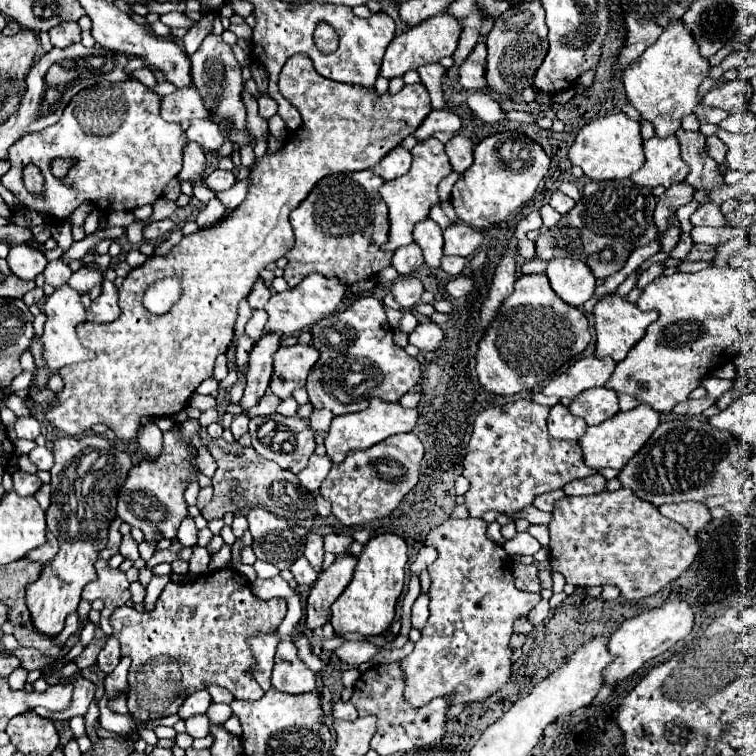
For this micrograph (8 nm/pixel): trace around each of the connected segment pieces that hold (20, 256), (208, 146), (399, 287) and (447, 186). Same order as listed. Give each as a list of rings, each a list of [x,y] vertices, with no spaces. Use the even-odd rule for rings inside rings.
[[[27,244],[11,246],[7,262],[9,262],[13,274],[19,276],[19,278],[23,278],[23,280],[33,280],[47,266],[47,258],[43,256],[43,252],[31,248]]]
[[[193,120],[191,122],[191,128],[187,130],[187,138],[197,142],[199,146],[203,146],[205,152],[217,152],[225,142],[217,124],[203,122],[203,120]]]
[[[401,276],[393,282],[391,286],[391,292],[395,296],[395,300],[405,308],[405,310],[411,310],[419,300],[421,300],[421,294],[423,294],[423,282],[415,276]]]
[[[451,172],[451,174],[439,184],[439,196],[441,196],[441,200],[447,200],[447,198],[449,198],[451,188],[453,188],[453,184],[455,184],[459,178],[461,178],[459,172]]]

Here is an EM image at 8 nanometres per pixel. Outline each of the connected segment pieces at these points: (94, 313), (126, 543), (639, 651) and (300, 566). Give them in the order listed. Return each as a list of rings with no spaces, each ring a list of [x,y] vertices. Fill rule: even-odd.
[[[103,280],[103,294],[91,302],[87,310],[87,322],[111,322],[119,316],[119,306],[117,306],[117,288],[113,282]]]
[[[127,534],[127,536],[123,536],[123,542],[121,542],[121,548],[119,548],[119,552],[125,556],[125,558],[129,558],[129,560],[137,560],[139,558],[139,550],[137,550],[137,542],[133,540],[133,536],[131,534]]]
[[[685,600],[677,602],[665,602],[659,608],[647,610],[643,614],[637,614],[633,618],[627,618],[611,636],[609,640],[609,652],[615,654],[615,660],[605,670],[605,682],[621,682],[627,676],[631,676],[637,668],[641,668],[647,660],[663,654],[673,644],[683,640],[693,628],[693,610]]]
[[[303,556],[291,566],[291,572],[299,584],[307,584],[307,586],[313,586],[319,576],[319,572],[313,570],[313,566],[309,566],[307,558],[303,558]]]

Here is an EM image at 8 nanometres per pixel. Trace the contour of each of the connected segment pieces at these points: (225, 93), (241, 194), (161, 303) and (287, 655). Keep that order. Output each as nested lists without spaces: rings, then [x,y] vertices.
[[[207,34],[207,38],[201,42],[199,50],[191,56],[191,72],[193,72],[193,86],[203,96],[205,106],[213,114],[219,114],[221,118],[231,118],[235,128],[245,126],[245,106],[241,102],[241,90],[243,90],[243,78],[241,78],[241,66],[233,56],[233,48],[223,42],[221,36]]]
[[[243,180],[243,182],[237,182],[237,188],[215,192],[215,198],[219,198],[227,210],[235,210],[235,206],[239,206],[247,196],[247,188],[249,188],[249,180]]]
[[[167,276],[147,286],[143,294],[143,306],[153,314],[165,314],[171,310],[177,298],[181,298],[181,280],[177,276]]]
[[[285,640],[277,646],[271,684],[289,694],[303,694],[315,688],[315,674],[299,660],[297,648],[291,640]]]

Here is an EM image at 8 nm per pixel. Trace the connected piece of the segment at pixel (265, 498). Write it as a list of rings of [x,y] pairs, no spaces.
[[[221,438],[209,442],[209,452],[217,462],[217,472],[213,474],[213,488],[215,494],[211,502],[201,510],[205,520],[223,518],[223,514],[233,512],[239,514],[241,510],[249,510],[253,506],[263,506],[271,514],[285,518],[289,524],[297,524],[311,530],[315,518],[315,498],[309,490],[305,490],[297,476],[289,470],[283,470],[271,460],[261,458],[255,454],[253,448],[243,448],[239,442],[223,442]]]

